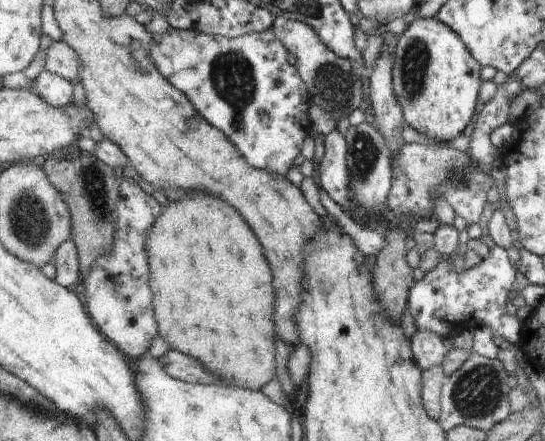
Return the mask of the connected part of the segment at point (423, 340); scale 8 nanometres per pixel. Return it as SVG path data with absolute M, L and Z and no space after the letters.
M417 330L411 339L414 360L422 371L442 363L447 353L442 337L435 332Z

